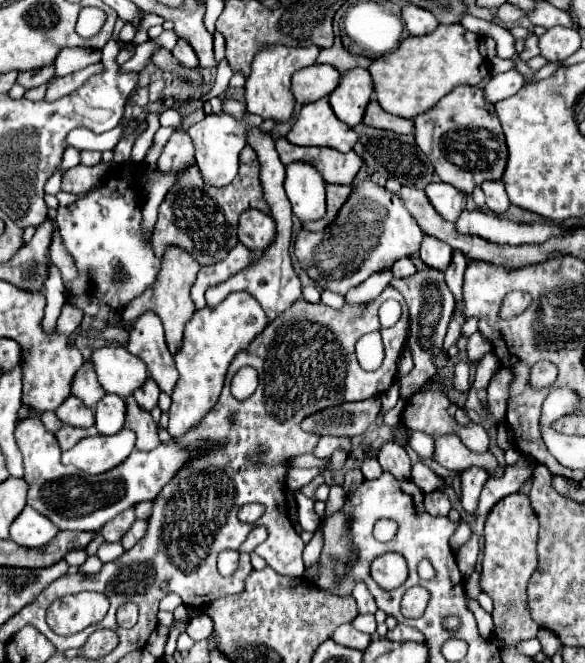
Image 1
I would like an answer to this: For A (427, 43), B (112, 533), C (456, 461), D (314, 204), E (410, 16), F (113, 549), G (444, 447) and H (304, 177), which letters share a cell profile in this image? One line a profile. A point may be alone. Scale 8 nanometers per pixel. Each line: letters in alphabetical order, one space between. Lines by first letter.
A
B
C G
D H
E
F

